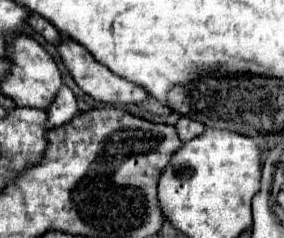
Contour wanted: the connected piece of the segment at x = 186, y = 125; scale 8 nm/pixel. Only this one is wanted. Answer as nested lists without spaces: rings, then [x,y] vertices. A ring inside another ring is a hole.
[[[181,116],[179,122],[177,122],[177,134],[181,138],[181,142],[187,142],[187,140],[193,140],[197,134],[203,132],[205,126],[201,126],[199,122],[193,122],[189,116]]]

